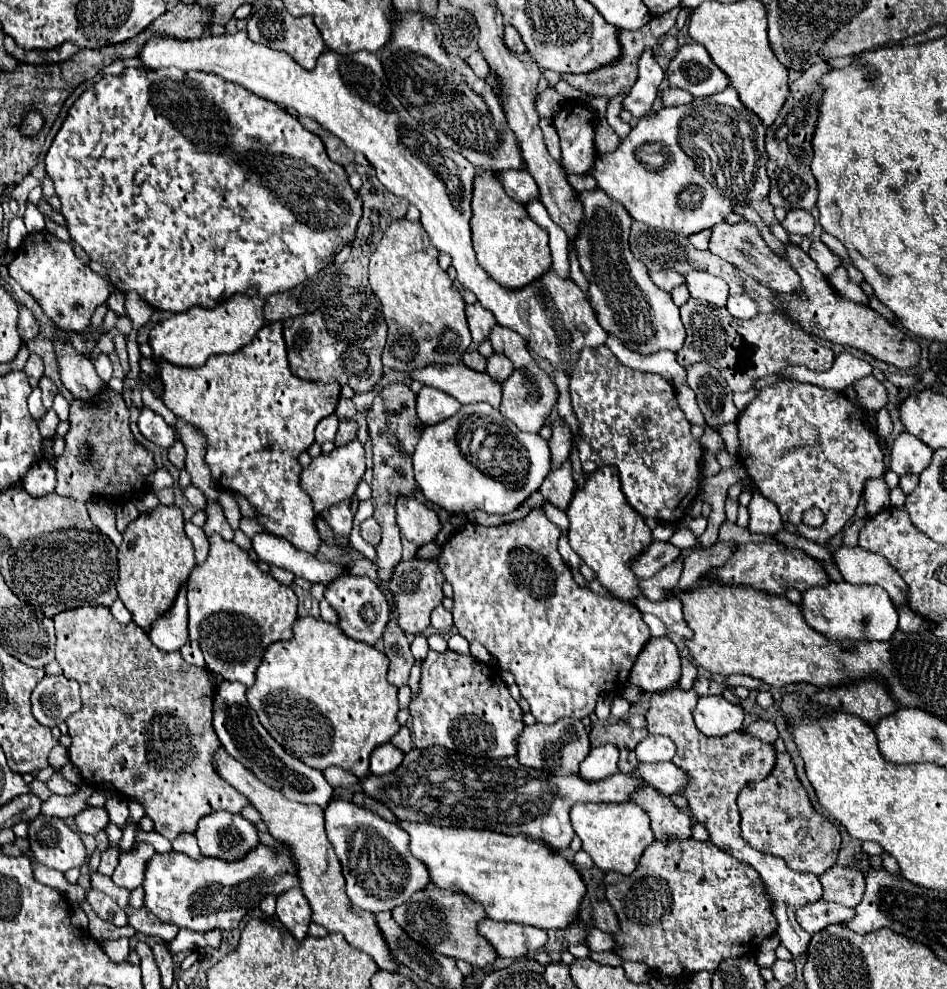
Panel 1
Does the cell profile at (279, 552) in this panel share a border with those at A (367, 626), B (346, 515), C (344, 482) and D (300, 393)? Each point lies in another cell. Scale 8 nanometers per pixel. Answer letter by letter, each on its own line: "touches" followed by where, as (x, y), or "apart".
A: touches (335, 579)
B: apart
C: apart
D: touches (291, 542)

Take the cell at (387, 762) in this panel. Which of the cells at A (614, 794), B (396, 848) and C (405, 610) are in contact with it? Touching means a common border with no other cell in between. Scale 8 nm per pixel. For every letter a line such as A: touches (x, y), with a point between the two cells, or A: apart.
A: touches (389, 772)
B: apart
C: apart

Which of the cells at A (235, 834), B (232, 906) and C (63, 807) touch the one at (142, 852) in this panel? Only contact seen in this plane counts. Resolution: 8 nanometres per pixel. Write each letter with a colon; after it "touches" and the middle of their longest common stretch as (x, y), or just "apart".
A: apart
B: touches (144, 867)
C: apart

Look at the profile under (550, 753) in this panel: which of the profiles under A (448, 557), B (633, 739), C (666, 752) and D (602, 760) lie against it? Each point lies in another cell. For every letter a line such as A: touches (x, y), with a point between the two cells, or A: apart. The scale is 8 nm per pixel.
A: touches (558, 720)
B: touches (589, 740)
C: apart
D: touches (583, 760)

